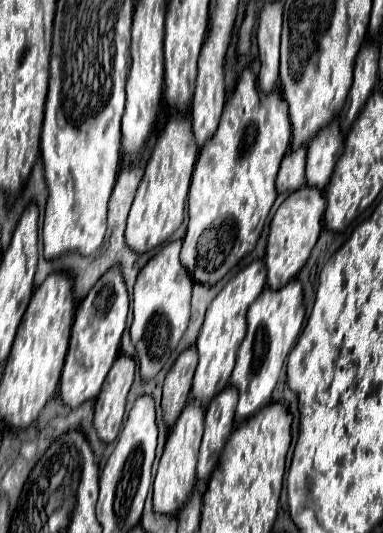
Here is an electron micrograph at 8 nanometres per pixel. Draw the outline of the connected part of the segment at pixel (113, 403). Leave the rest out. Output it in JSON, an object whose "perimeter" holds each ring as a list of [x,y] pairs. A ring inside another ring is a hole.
{"perimeter":[[[120,353],[102,385],[100,395],[96,397],[94,427],[104,443],[112,443],[120,431],[126,409],[126,395],[130,391],[132,379],[134,379],[134,361],[132,357]]]}

